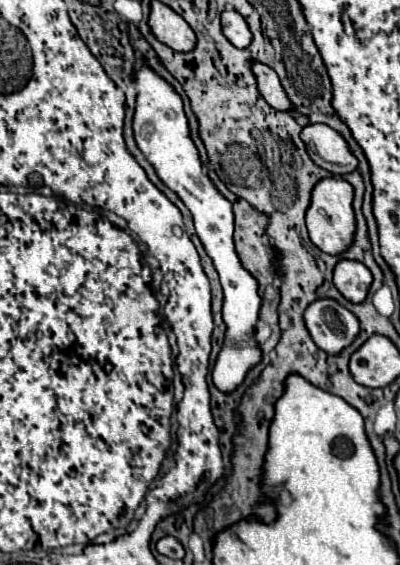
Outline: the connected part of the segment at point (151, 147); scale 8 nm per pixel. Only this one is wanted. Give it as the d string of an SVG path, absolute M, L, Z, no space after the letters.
M144 57L138 59L138 67L134 71L134 85L138 87L136 95L136 111L134 111L134 139L138 143L138 149L146 157L146 161L154 167L158 179L170 187L182 203L190 209L194 217L196 235L202 241L208 257L212 259L218 275L220 285L224 289L224 305L222 305L222 319L226 325L224 333L224 345L218 353L212 379L214 385L222 393L236 391L248 371L256 367L262 359L262 349L256 341L256 321L262 307L262 297L258 293L258 281L246 267L242 267L240 257L236 253L234 245L234 213L232 203L214 187L208 173L202 169L202 161L198 155L198 149L192 141L188 119L184 113L182 97L174 91L170 83L166 83L146 61Z

